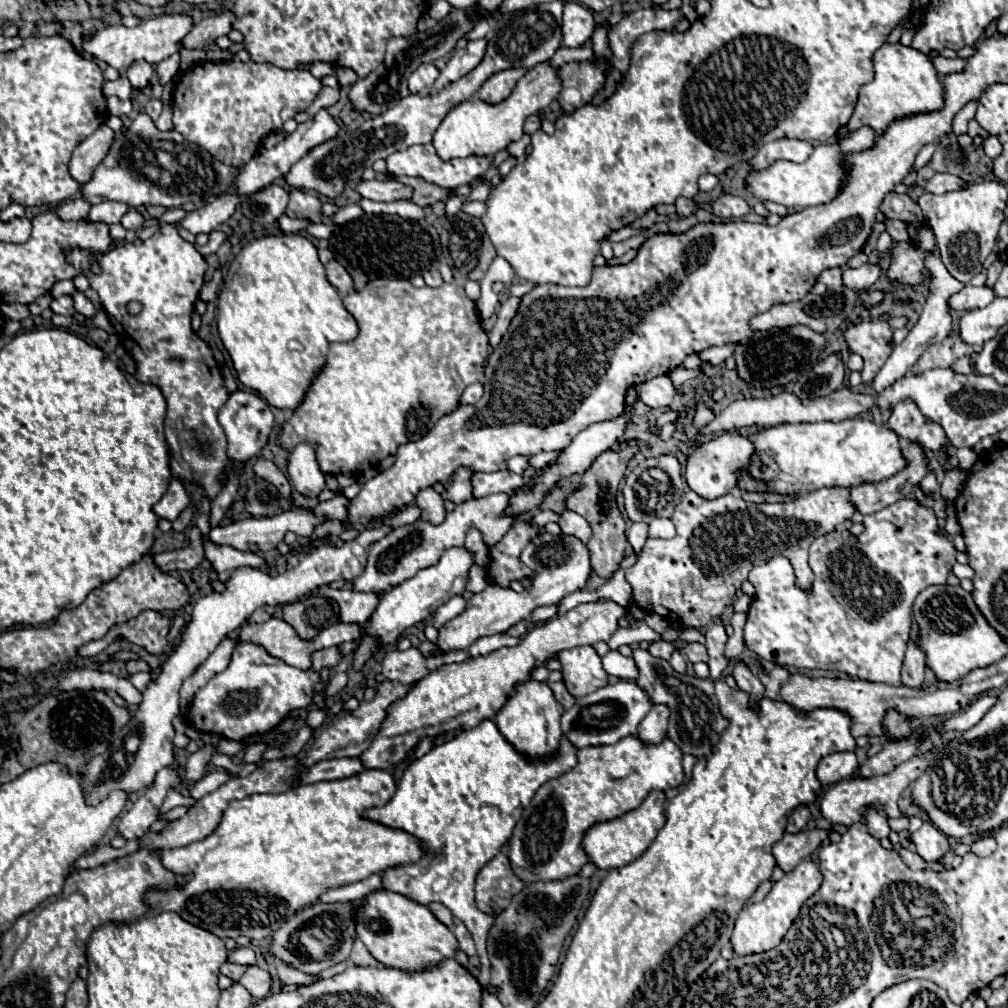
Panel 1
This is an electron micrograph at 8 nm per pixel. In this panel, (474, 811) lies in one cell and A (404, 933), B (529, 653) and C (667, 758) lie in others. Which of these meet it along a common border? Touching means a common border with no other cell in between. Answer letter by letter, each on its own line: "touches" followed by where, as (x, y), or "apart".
A: touches (404, 895)
B: touches (476, 726)
C: touches (536, 792)

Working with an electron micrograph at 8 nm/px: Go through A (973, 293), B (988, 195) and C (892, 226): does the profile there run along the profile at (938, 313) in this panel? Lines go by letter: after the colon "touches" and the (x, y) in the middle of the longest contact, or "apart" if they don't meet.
A: touches (953, 295)
B: touches (940, 255)
C: touches (908, 233)

